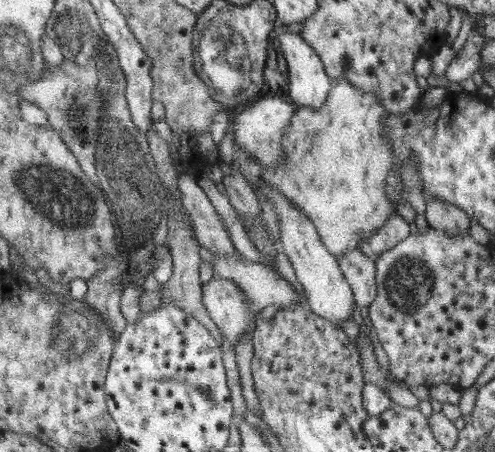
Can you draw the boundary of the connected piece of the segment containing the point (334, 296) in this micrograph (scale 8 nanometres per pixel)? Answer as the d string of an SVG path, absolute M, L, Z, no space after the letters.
M262 185L261 190L265 191L267 198L272 199L273 206L277 207L277 218L281 222L280 249L292 263L292 268L310 304L310 310L320 318L328 320L334 327L338 327L338 330L342 330L342 323L346 319L353 318L352 309L354 309L356 300L353 296L353 288L345 278L338 258L321 241L317 227L314 226L305 211L300 210L286 195L273 189L270 185Z

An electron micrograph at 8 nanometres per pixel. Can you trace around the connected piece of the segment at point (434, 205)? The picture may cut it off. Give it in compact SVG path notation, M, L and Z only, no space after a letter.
M438 197L427 202L425 216L430 227L442 229L445 234L465 235L470 228L465 210Z

